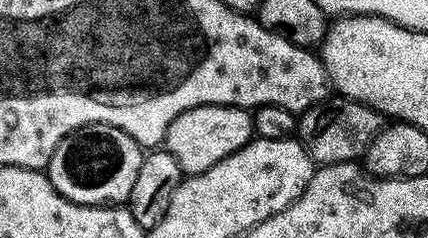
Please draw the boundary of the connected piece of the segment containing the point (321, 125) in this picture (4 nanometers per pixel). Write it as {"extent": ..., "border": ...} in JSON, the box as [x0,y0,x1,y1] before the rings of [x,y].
{"extent":[298,97,382,165],"border":[[[343,97],[329,98],[303,112],[298,119],[298,138],[316,165],[359,160],[381,130],[382,116],[379,111],[364,103],[355,103],[353,99]]]}

